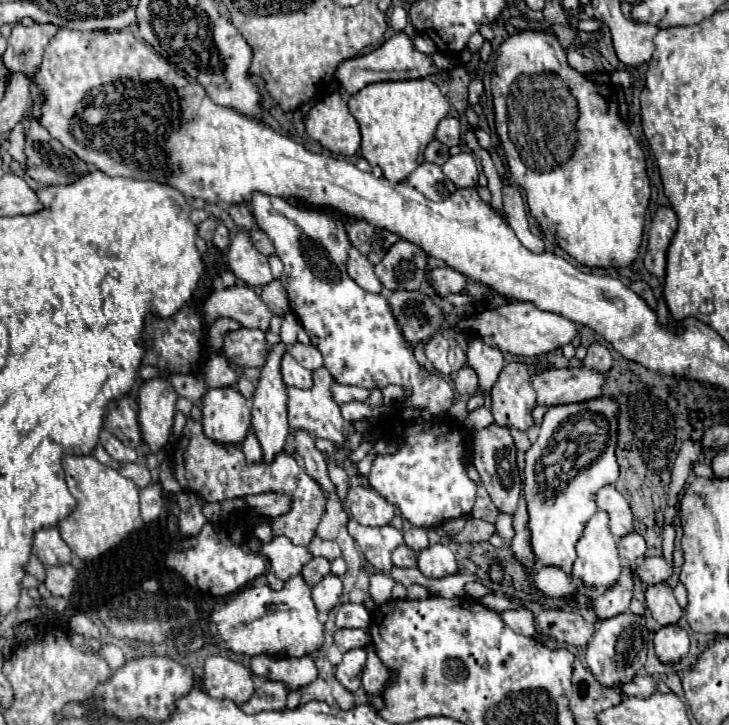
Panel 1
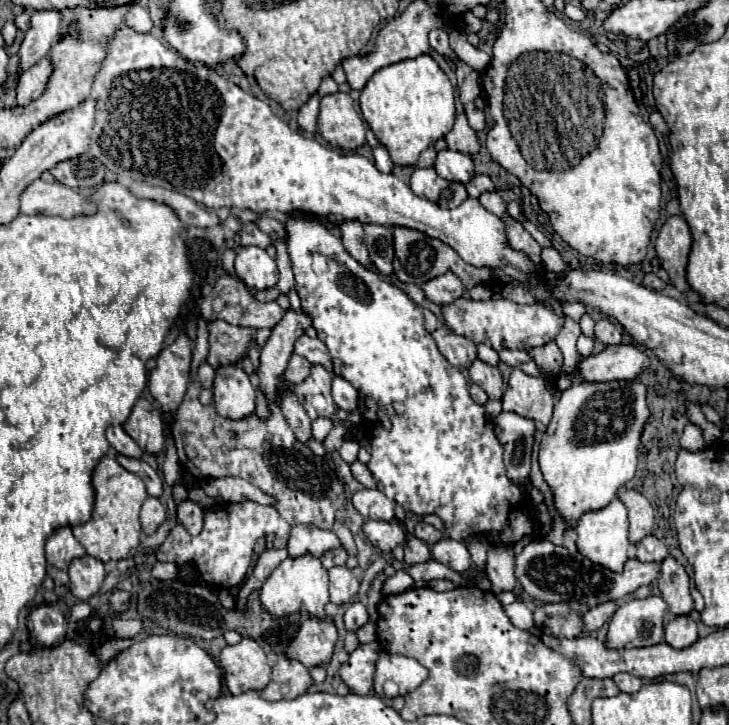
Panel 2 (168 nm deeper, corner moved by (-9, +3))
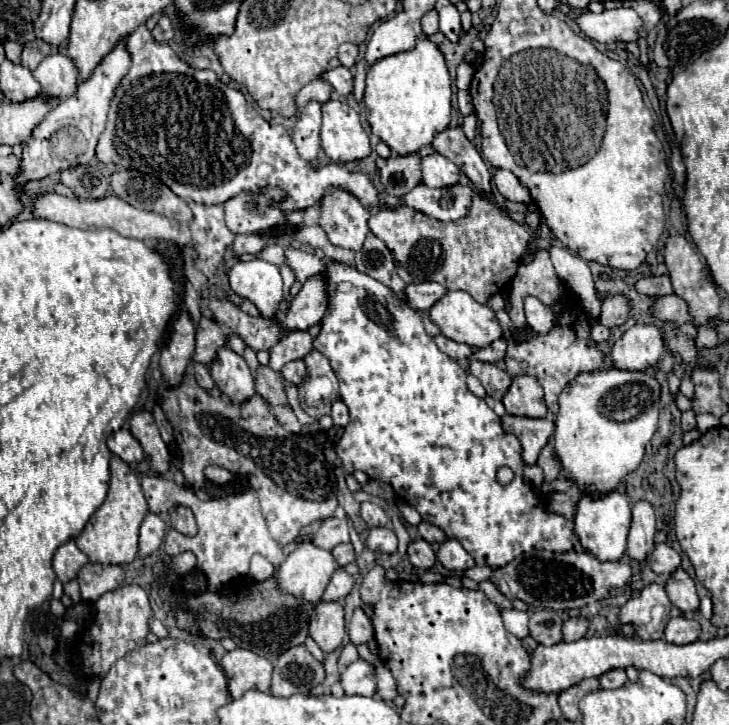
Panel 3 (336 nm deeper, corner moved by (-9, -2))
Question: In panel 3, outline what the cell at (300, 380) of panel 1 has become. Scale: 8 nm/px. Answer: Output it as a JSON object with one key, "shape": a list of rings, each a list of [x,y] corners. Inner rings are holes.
{"shape":[[[290,361],[290,363],[286,363],[284,369],[282,369],[282,375],[284,375],[286,381],[298,385],[304,379],[304,375],[306,375],[304,361]]]}

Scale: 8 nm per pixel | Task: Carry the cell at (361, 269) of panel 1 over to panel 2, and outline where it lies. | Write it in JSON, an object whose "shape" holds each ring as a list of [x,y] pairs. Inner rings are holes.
{"shape":[[[344,220],[344,222],[340,222],[340,236],[342,236],[342,244],[350,252],[350,256],[356,262],[360,262],[362,266],[370,268],[372,262],[368,258],[368,250],[366,250],[366,242],[364,242],[362,222],[358,222],[358,220]]]}

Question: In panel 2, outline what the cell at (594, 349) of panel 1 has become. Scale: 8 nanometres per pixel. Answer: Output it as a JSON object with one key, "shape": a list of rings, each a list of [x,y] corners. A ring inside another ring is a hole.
{"shape":[[[602,318],[596,324],[596,340],[602,342],[604,346],[612,346],[612,344],[616,346],[622,342],[622,332],[610,318]]]}

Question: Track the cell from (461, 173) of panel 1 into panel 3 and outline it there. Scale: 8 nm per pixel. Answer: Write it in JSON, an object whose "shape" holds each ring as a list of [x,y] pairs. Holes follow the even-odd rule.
{"shape":[[[432,153],[428,157],[420,159],[420,171],[422,171],[422,183],[426,187],[450,187],[458,183],[460,169],[442,157],[440,153]]]}

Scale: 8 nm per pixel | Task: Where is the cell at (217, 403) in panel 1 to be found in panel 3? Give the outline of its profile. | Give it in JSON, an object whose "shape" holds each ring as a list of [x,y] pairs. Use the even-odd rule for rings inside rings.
{"shape":[[[226,345],[220,347],[216,359],[210,365],[210,373],[218,389],[234,403],[242,403],[256,393],[254,375],[246,361]]]}

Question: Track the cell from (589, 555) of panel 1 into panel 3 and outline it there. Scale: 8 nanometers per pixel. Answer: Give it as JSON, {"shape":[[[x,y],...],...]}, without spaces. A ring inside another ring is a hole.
{"shape":[[[616,489],[604,495],[582,493],[574,513],[574,531],[580,537],[584,549],[588,549],[600,561],[618,561],[626,551],[628,529],[630,529],[630,503],[624,493]]]}

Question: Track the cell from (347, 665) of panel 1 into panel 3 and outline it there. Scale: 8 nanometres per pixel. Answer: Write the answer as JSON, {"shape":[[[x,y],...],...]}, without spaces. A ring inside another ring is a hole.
{"shape":[[[362,659],[354,661],[342,673],[340,683],[342,683],[346,695],[374,697],[376,695],[376,673],[374,673],[374,665],[370,665],[368,661],[362,661]]]}

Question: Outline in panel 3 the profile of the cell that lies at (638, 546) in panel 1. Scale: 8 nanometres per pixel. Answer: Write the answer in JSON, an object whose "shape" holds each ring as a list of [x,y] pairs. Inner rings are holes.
{"shape":[[[658,543],[650,555],[650,567],[658,575],[672,573],[680,567],[680,555],[672,547],[668,547],[666,543]]]}

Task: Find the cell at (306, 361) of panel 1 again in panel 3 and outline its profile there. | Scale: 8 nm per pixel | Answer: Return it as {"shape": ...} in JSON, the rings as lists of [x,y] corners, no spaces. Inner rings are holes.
{"shape":[[[290,331],[282,337],[274,347],[268,349],[270,353],[270,367],[278,373],[284,363],[304,359],[312,351],[312,335],[308,331]]]}

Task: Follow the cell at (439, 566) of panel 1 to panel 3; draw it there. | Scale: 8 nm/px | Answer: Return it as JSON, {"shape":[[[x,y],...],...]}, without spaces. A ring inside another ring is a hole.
{"shape":[[[446,539],[438,547],[436,557],[450,571],[464,571],[464,569],[474,567],[474,559],[466,553],[466,549],[456,539]]]}

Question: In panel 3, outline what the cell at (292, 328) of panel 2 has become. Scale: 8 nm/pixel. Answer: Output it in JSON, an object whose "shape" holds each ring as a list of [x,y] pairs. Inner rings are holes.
{"shape":[[[316,273],[308,283],[302,283],[300,293],[292,299],[292,305],[284,319],[286,331],[308,329],[314,323],[320,323],[328,307],[328,291],[324,283],[324,275]]]}

